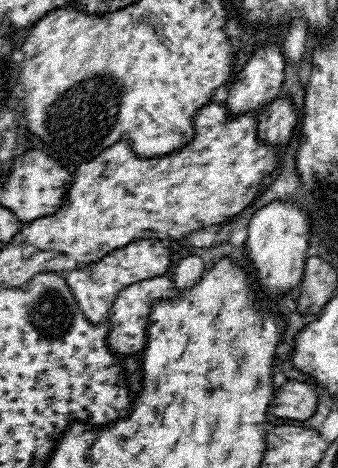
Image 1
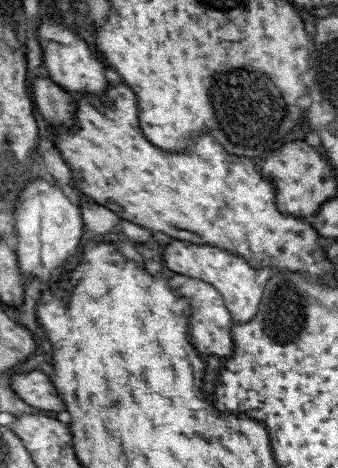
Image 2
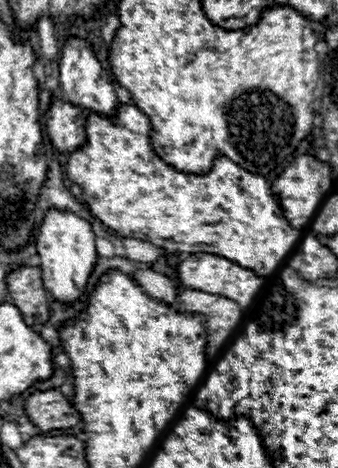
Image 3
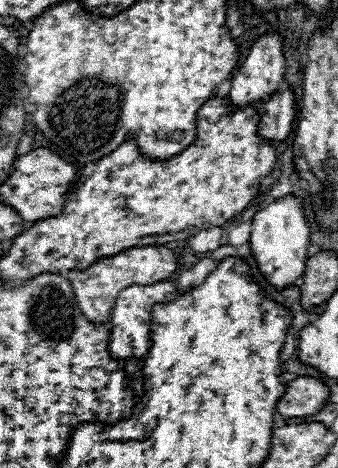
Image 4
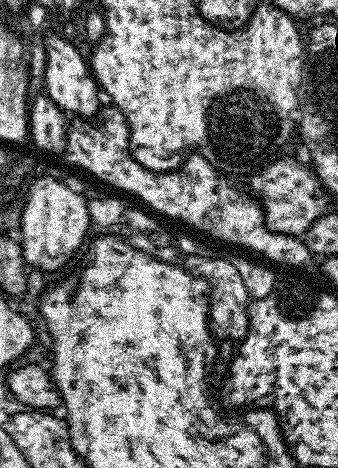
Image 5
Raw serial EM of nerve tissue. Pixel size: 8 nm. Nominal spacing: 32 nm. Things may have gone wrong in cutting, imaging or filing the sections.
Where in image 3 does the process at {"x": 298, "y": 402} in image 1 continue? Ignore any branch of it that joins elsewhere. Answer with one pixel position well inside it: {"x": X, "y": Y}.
{"x": 48, "y": 409}

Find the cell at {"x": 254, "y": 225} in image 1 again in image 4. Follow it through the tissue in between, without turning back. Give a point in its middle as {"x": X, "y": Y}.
{"x": 280, "y": 234}

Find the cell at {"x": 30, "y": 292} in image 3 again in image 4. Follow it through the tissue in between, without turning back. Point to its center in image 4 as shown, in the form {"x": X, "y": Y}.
{"x": 323, "y": 272}

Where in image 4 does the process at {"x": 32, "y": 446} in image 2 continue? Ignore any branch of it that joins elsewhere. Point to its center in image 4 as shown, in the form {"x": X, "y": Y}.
{"x": 297, "y": 448}

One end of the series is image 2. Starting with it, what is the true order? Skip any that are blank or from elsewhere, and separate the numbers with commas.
2, 5, 4, 3, 1

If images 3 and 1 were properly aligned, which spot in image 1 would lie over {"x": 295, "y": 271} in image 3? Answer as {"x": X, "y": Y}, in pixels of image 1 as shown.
{"x": 32, "y": 276}

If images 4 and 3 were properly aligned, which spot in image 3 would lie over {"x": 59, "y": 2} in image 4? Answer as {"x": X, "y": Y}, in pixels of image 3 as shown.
{"x": 280, "y": 2}

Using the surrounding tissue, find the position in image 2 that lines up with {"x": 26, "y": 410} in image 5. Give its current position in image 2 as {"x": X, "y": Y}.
{"x": 34, "y": 413}

